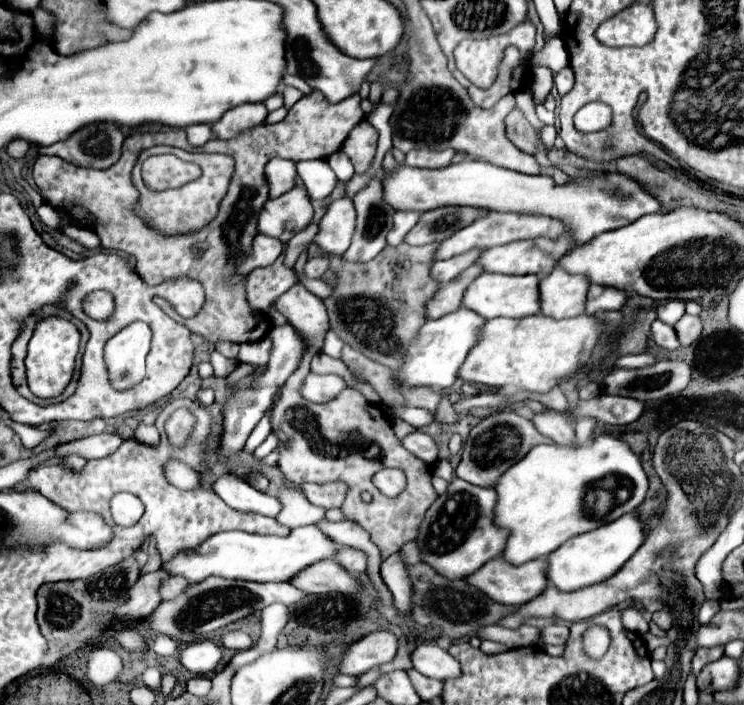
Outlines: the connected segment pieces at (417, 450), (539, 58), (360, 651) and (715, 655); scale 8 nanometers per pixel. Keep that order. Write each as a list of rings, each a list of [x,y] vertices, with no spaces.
[[[413,432],[413,434],[405,436],[403,446],[429,466],[439,460],[439,448],[437,448],[435,440],[423,432]]]
[[[547,38],[541,52],[531,56],[531,66],[547,66],[553,72],[559,72],[569,64],[569,52],[561,38]]]
[[[371,632],[347,648],[341,660],[341,672],[361,676],[371,668],[391,662],[399,650],[399,638],[391,632]]]
[[[715,646],[715,648],[697,648],[695,656],[693,656],[693,674],[697,676],[707,664],[719,660],[723,656],[723,646]]]

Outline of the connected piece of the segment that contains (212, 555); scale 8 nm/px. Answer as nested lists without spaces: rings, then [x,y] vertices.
[[[317,526],[293,528],[289,536],[267,536],[267,534],[247,534],[247,532],[221,532],[203,542],[197,550],[183,552],[171,564],[163,566],[175,576],[183,576],[189,582],[205,580],[207,576],[251,580],[251,582],[289,582],[303,568],[333,558],[339,546],[325,536]]]

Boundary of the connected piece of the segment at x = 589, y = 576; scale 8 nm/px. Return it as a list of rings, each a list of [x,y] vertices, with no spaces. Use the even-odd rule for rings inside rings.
[[[629,512],[627,516],[621,516],[619,520],[613,520],[611,524],[603,524],[603,528],[595,528],[595,532],[579,534],[547,556],[549,584],[557,586],[563,592],[599,584],[611,578],[637,552],[643,540],[645,540],[645,532],[639,520],[639,512]]]

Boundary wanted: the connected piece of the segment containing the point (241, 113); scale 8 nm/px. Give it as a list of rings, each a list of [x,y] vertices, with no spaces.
[[[259,102],[259,104],[241,104],[237,108],[227,110],[223,114],[223,118],[217,120],[211,128],[213,128],[215,138],[231,140],[231,138],[235,138],[241,132],[263,124],[265,118],[267,118],[267,114],[269,112],[267,112],[267,108],[265,108],[263,102]]]

